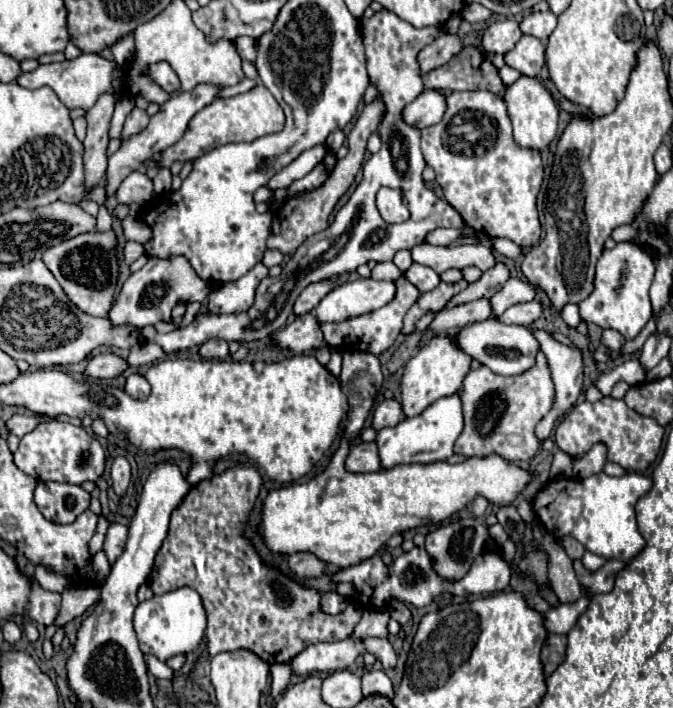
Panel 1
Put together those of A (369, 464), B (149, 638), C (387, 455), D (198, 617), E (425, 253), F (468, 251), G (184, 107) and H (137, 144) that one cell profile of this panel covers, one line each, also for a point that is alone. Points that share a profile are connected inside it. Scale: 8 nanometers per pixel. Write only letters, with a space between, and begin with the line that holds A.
A
B D
C
E F
G H

